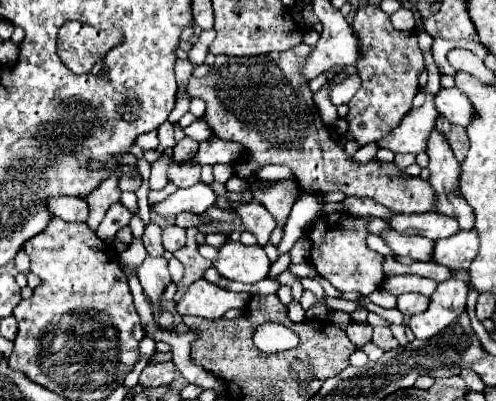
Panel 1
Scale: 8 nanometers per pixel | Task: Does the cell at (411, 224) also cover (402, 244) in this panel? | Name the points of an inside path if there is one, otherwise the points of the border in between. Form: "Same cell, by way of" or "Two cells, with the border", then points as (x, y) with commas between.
Two cells, with the border (388, 224), (391, 224), (396, 232), (426, 237), (434, 242)

